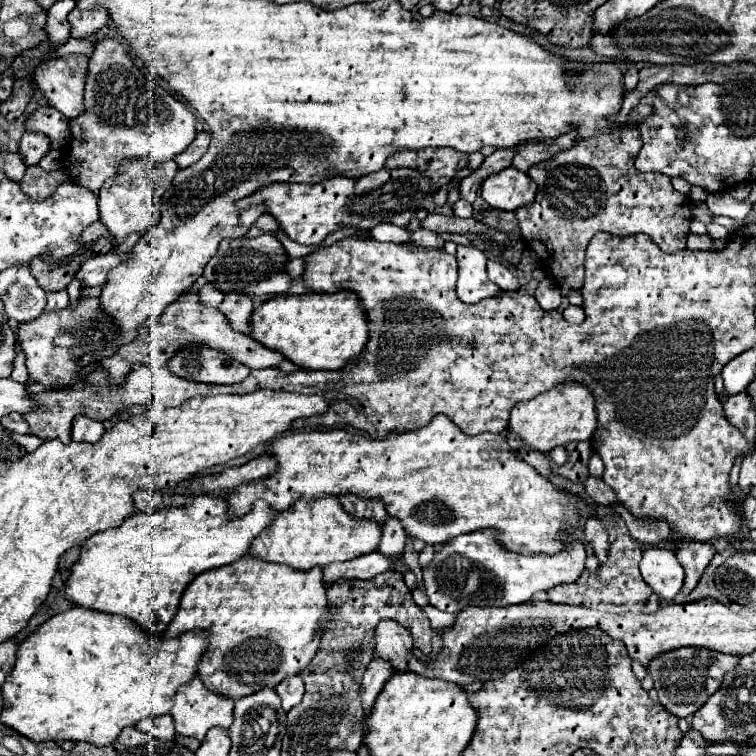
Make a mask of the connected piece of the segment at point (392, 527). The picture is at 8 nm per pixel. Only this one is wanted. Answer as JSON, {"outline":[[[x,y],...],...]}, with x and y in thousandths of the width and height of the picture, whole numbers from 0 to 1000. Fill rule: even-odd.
{"outline":[[[513,685],[508,690],[508,704],[505,704],[505,714],[500,720],[500,730],[508,730],[511,735],[526,735],[534,730],[537,712],[540,712],[540,706],[537,706],[532,690],[524,685]]]}

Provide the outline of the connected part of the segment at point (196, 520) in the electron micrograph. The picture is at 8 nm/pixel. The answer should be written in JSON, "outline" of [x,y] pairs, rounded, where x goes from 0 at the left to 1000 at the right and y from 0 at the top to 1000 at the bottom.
{"outline":[[[278,653],[251,656],[251,667],[235,672],[217,669],[198,680],[175,680],[159,696],[111,717],[106,741],[87,770],[87,791],[111,804],[164,812],[201,841],[214,841],[235,807],[243,778],[270,754],[307,746],[323,735],[333,714],[357,696],[362,680],[357,667],[339,661],[328,680],[304,685],[302,661]]]}

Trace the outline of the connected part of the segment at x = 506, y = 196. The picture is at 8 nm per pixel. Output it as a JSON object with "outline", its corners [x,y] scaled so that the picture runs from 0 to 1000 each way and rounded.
{"outline":[[[677,220],[648,230],[635,249],[638,262],[659,278],[683,278],[693,270],[701,270],[709,259],[709,241]]]}

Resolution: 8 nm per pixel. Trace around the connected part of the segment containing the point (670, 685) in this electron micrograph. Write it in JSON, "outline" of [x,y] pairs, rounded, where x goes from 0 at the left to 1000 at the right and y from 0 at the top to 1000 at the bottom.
{"outline":[[[897,857],[870,868],[860,878],[860,892],[865,897],[865,910],[870,915],[873,931],[897,950],[907,950],[918,944],[931,929],[952,910],[958,892],[968,889],[976,881],[976,868],[937,862],[934,857]]]}

